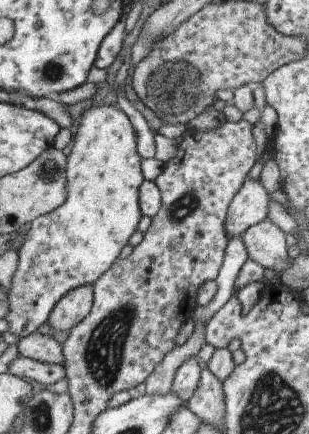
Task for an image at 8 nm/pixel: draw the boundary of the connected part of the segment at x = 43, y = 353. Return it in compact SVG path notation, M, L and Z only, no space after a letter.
M37 330L20 338L16 348L19 356L41 361L41 363L57 363L63 366L62 345L59 345L53 337L43 335Z

